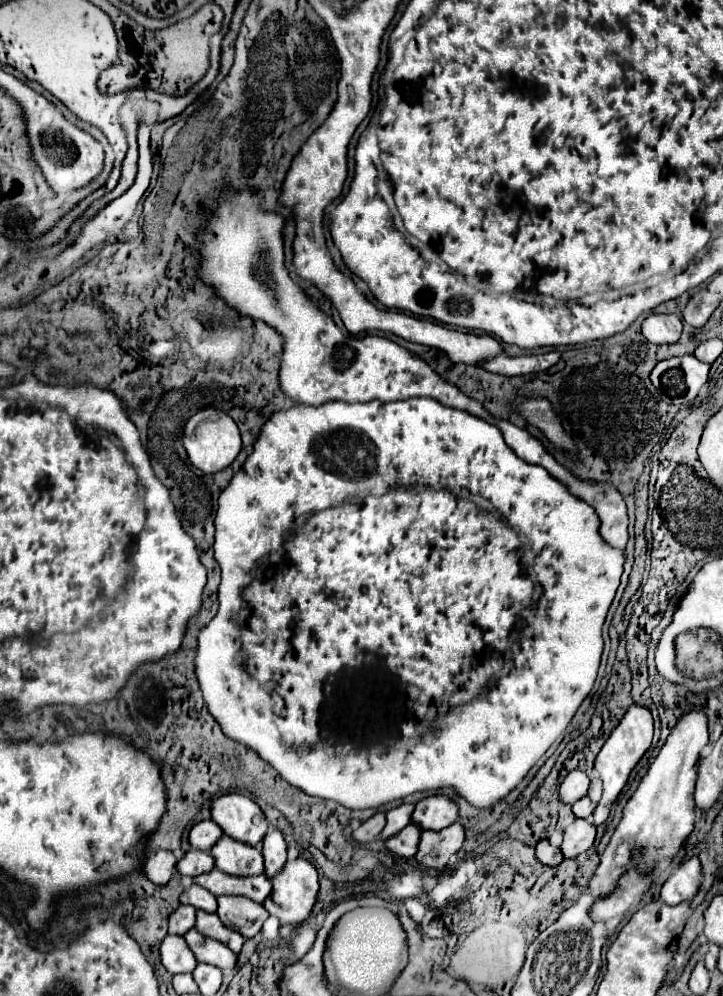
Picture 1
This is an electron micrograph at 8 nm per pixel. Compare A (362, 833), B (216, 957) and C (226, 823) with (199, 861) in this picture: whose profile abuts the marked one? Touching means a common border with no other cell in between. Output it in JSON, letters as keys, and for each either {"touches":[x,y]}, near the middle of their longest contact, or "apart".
{"A":"apart","B":"apart","C":"apart"}

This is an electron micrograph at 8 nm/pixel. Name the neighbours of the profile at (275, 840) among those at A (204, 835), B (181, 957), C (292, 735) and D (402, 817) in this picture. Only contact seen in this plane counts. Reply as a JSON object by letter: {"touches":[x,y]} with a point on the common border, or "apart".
{"A":"apart","B":"apart","C":"apart","D":"apart"}

